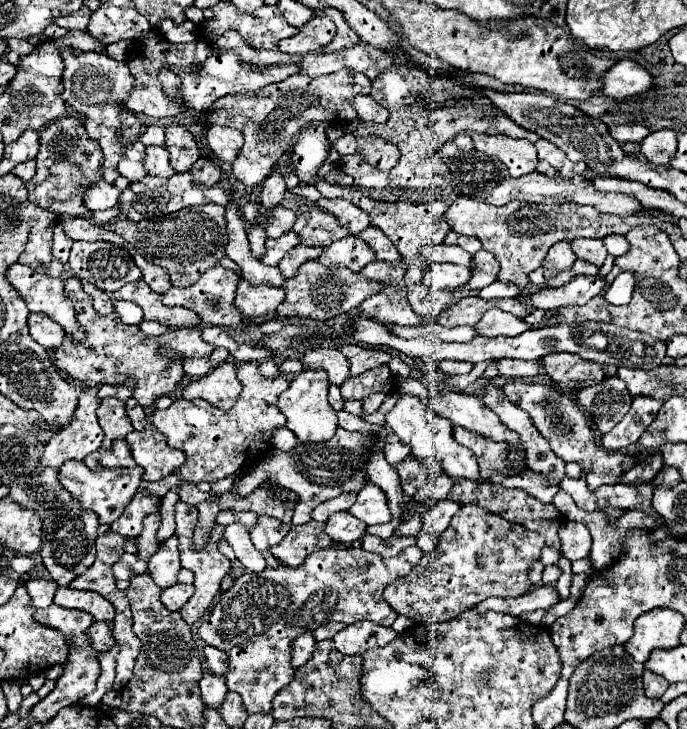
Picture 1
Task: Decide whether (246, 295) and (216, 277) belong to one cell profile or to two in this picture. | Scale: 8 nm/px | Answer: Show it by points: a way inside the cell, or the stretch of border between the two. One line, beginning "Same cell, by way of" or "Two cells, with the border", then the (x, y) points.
Two cells, with the border (242, 279), (239, 282), (236, 291), (234, 305), (235, 308), (237, 308), (237, 310), (240, 310), (241, 316), (244, 318), (244, 321), (246, 323)

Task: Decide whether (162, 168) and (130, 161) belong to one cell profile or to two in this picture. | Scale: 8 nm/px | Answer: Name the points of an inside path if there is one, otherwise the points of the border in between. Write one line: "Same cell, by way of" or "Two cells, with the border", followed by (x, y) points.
Two cells, with the border (146, 147), (144, 165), (146, 171), (148, 172), (148, 175)

